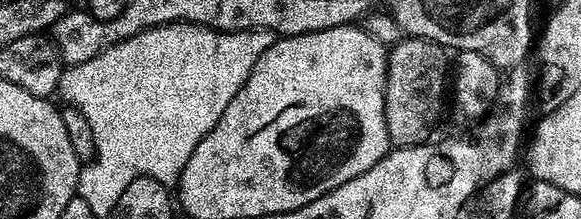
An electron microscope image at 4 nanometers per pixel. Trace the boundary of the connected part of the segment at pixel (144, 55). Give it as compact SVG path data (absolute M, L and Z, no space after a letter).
M176 21L170 25L159 25L154 29L147 29L137 35L131 35L131 39L123 39L119 43L107 47L107 51L95 55L95 59L87 59L87 63L68 66L61 75L59 97L62 97L62 102L65 105L74 105L81 112L83 119L87 119L87 127L93 136L95 159L90 160L87 165L88 176L89 173L93 176L89 181L88 196L93 199L109 196L109 198L112 198L114 196L115 189L112 189L109 185L104 185L97 178L104 175L105 169L109 173L117 172L121 176L120 184L122 186L130 185L136 177L153 177L156 181L163 182L167 187L172 186L172 181L174 184L180 178L181 168L187 163L191 151L213 130L215 123L219 123L223 111L227 111L227 103L231 103L231 99L235 99L235 95L251 75L255 63L269 50L274 40L275 34L266 29L244 29L238 33L220 33L218 29L208 29L202 25L192 25L186 21Z

